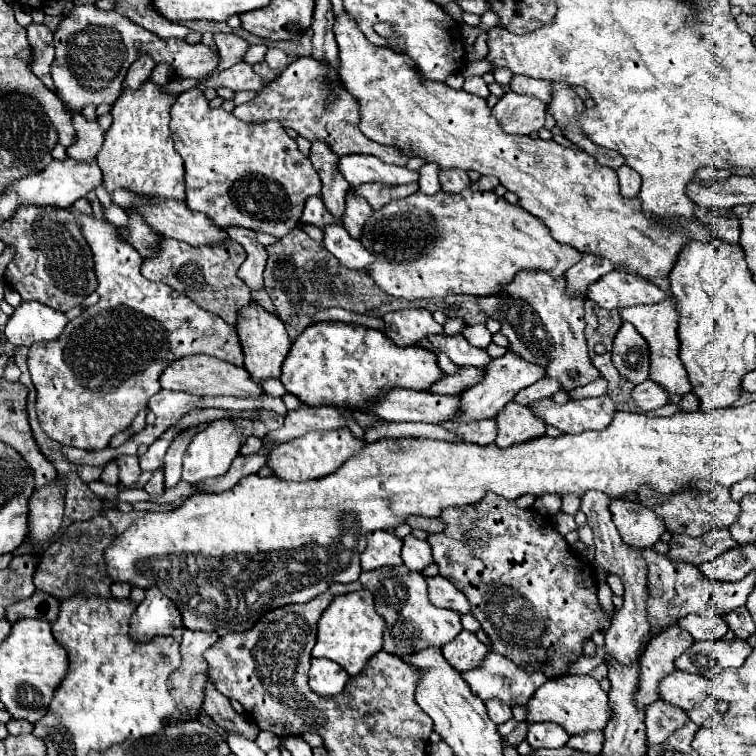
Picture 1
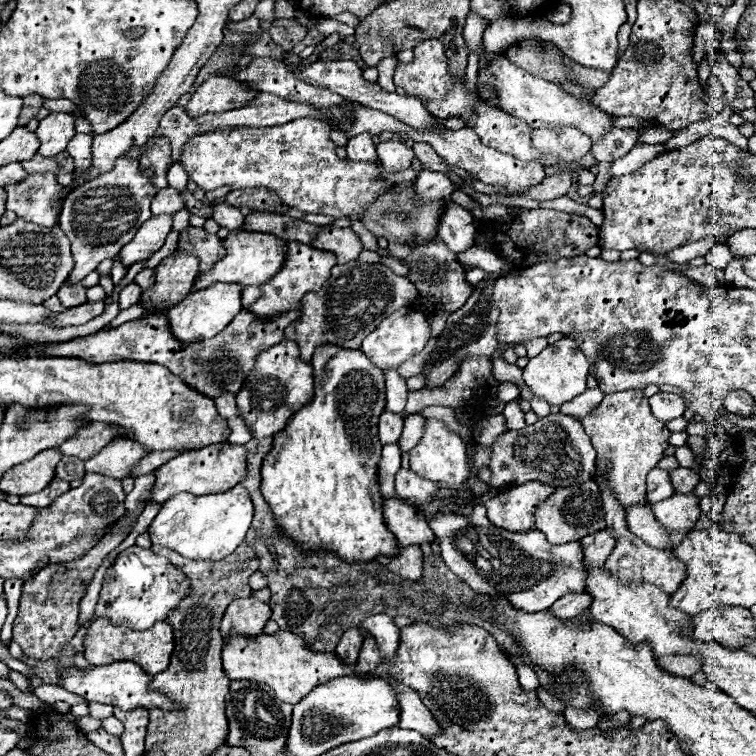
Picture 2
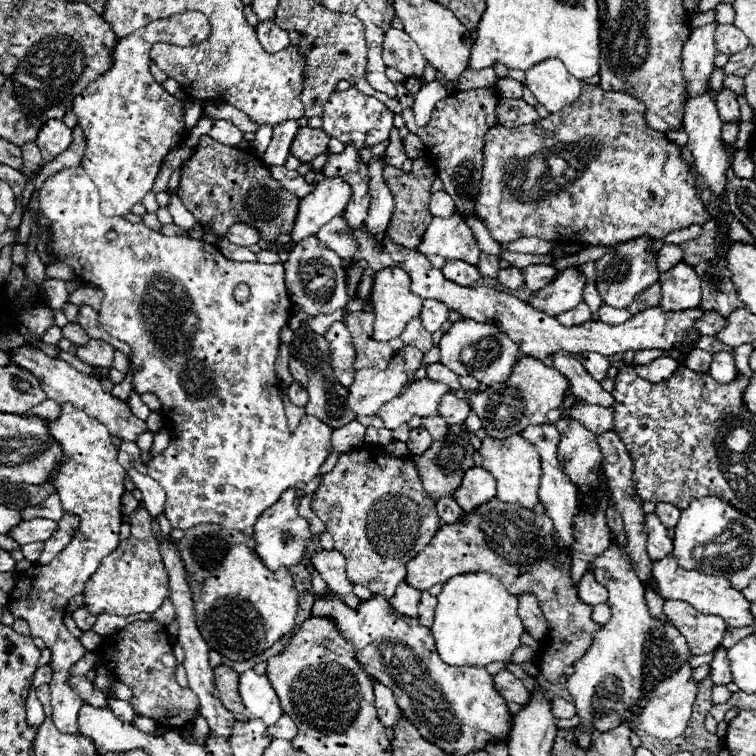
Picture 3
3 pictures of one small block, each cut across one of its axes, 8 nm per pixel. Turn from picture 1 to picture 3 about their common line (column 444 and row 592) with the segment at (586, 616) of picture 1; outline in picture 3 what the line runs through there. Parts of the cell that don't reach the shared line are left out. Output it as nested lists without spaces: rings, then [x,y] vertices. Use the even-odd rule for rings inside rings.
[[[494,498],[476,512],[466,514],[464,522],[440,526],[434,540],[406,564],[404,582],[416,590],[428,590],[438,582],[448,582],[456,574],[488,572],[502,580],[514,596],[520,596],[522,592],[534,594],[550,626],[546,636],[548,642],[542,644],[540,650],[538,672],[542,680],[556,684],[562,678],[564,668],[584,656],[592,644],[594,632],[598,632],[602,624],[592,620],[592,606],[578,598],[578,590],[570,578],[572,558],[564,550],[556,550],[552,534],[554,524],[546,514],[536,516],[532,510],[518,504],[502,504]],[[558,562],[560,566],[554,566]]]

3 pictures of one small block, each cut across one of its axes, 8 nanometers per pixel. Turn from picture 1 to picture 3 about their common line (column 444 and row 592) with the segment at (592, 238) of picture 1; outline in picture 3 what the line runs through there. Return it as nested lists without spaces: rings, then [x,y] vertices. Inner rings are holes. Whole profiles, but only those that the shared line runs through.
[[[138,508],[130,516],[130,538],[120,542],[118,548],[102,560],[98,572],[86,582],[84,606],[92,614],[130,616],[130,614],[152,614],[168,598],[168,574],[158,552],[158,542],[152,534],[152,520],[144,508]]]

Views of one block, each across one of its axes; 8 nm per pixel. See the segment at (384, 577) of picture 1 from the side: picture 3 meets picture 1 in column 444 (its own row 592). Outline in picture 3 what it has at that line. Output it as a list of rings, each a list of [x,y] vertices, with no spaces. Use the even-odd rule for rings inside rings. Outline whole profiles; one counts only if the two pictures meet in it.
[[[616,542],[590,564],[590,570],[610,594],[612,618],[594,634],[592,646],[574,662],[574,674],[566,678],[580,720],[574,726],[576,744],[586,750],[594,730],[608,732],[622,722],[630,722],[632,730],[644,730],[660,740],[682,736],[698,692],[688,666],[692,654],[684,636],[676,626],[662,624],[648,614],[642,582],[634,576],[626,552]]]

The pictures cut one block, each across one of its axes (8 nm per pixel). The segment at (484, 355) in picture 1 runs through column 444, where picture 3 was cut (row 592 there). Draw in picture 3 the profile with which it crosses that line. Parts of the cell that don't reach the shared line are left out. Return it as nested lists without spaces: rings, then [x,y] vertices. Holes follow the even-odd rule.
[[[322,550],[312,556],[312,564],[320,572],[320,576],[328,584],[328,588],[332,592],[336,592],[344,600],[346,606],[350,606],[352,610],[358,610],[362,600],[358,596],[354,596],[354,592],[352,592],[352,582],[348,580],[348,574],[346,574],[344,556],[338,554],[336,550],[332,550],[332,552]]]

